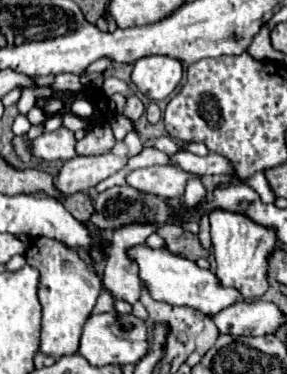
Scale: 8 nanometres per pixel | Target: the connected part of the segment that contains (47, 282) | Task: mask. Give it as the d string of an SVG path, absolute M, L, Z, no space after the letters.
M34 238L30 248L26 250L26 262L40 272L40 292L38 292L42 304L40 352L52 358L76 354L84 322L88 320L102 290L100 276L96 274L88 258L80 256L76 250L70 250L60 240L52 238Z

